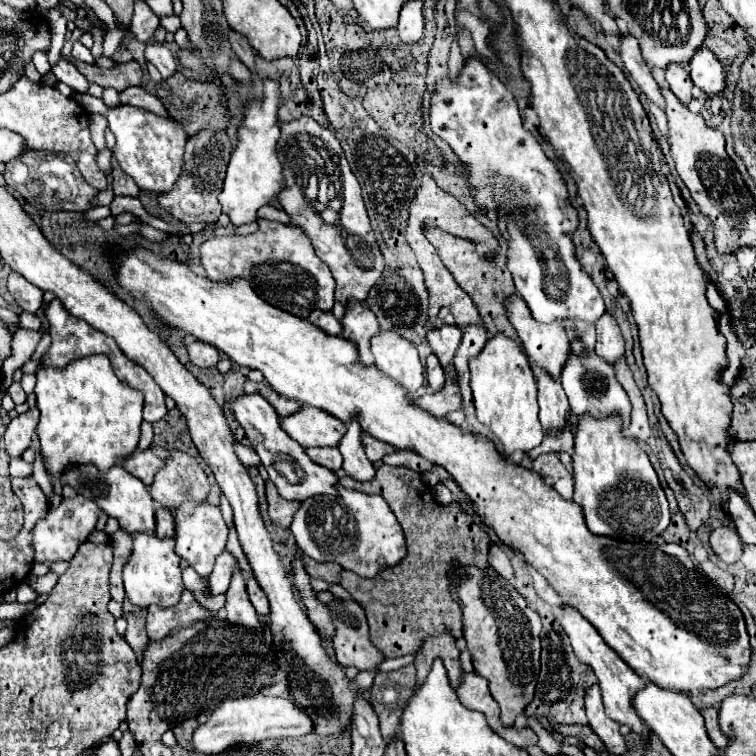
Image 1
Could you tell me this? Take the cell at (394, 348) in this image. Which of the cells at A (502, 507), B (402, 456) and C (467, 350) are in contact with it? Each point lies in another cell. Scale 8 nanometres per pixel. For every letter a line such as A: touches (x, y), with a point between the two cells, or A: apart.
A: touches (393, 378)
B: apart
C: apart

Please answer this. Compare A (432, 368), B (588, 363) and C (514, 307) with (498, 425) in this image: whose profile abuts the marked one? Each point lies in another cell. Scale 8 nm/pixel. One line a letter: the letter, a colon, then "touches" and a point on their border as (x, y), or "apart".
A: apart
B: apart
C: touches (525, 353)

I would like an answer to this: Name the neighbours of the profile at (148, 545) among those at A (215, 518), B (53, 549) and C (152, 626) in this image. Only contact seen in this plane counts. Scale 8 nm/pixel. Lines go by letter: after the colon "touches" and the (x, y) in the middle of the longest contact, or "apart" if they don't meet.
A: touches (175, 550)
B: apart
C: touches (168, 606)

